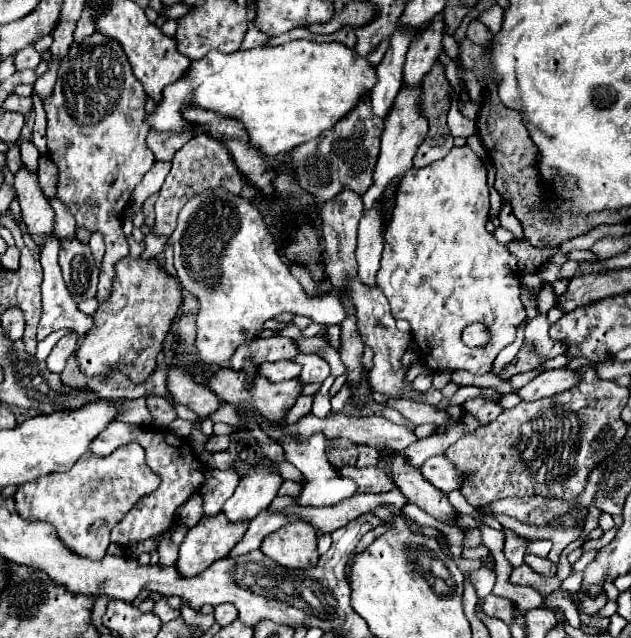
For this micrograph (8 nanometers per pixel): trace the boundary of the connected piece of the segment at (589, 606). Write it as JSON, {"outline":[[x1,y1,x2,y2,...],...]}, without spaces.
{"outline":[[583,591,575,593,573,597,575,597,575,599,581,599,581,611,587,613,587,615,597,613,597,609,601,609,601,607,605,605,605,601,607,601,605,595,599,595,599,599,587,599,587,595,583,595]]}

